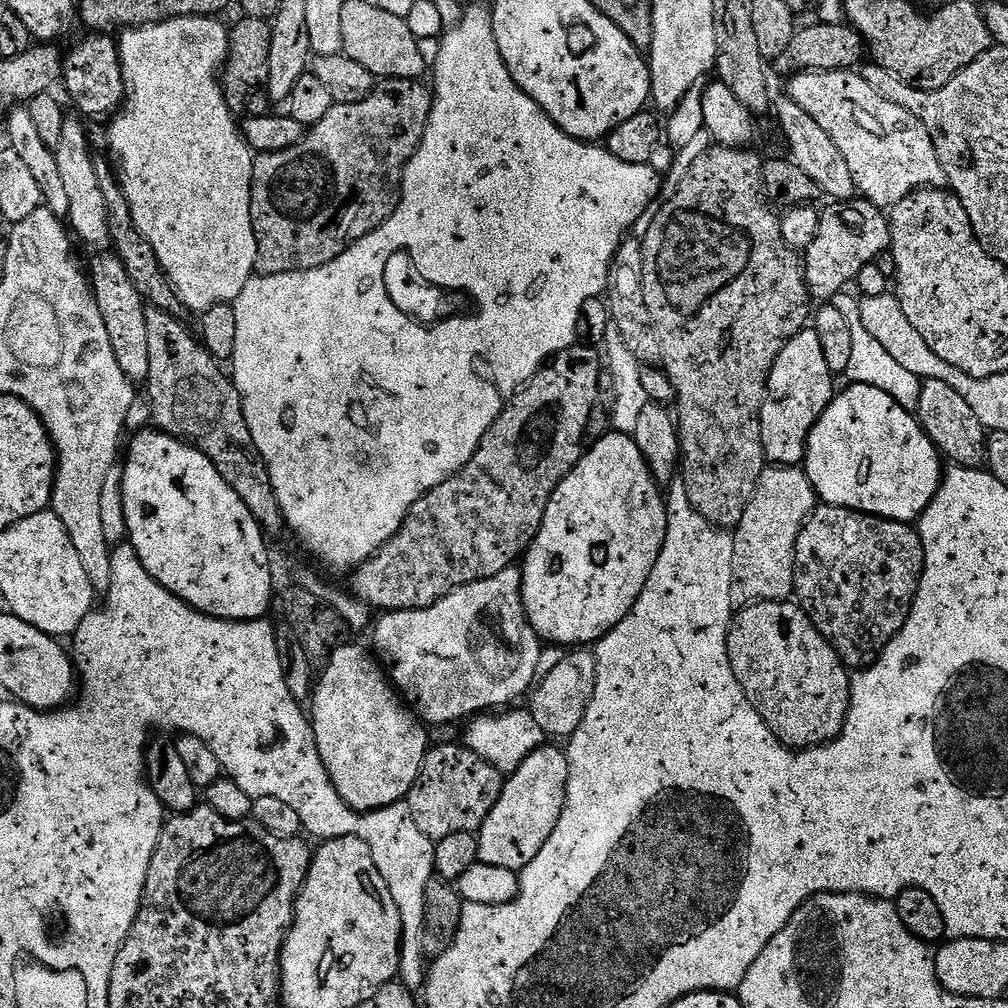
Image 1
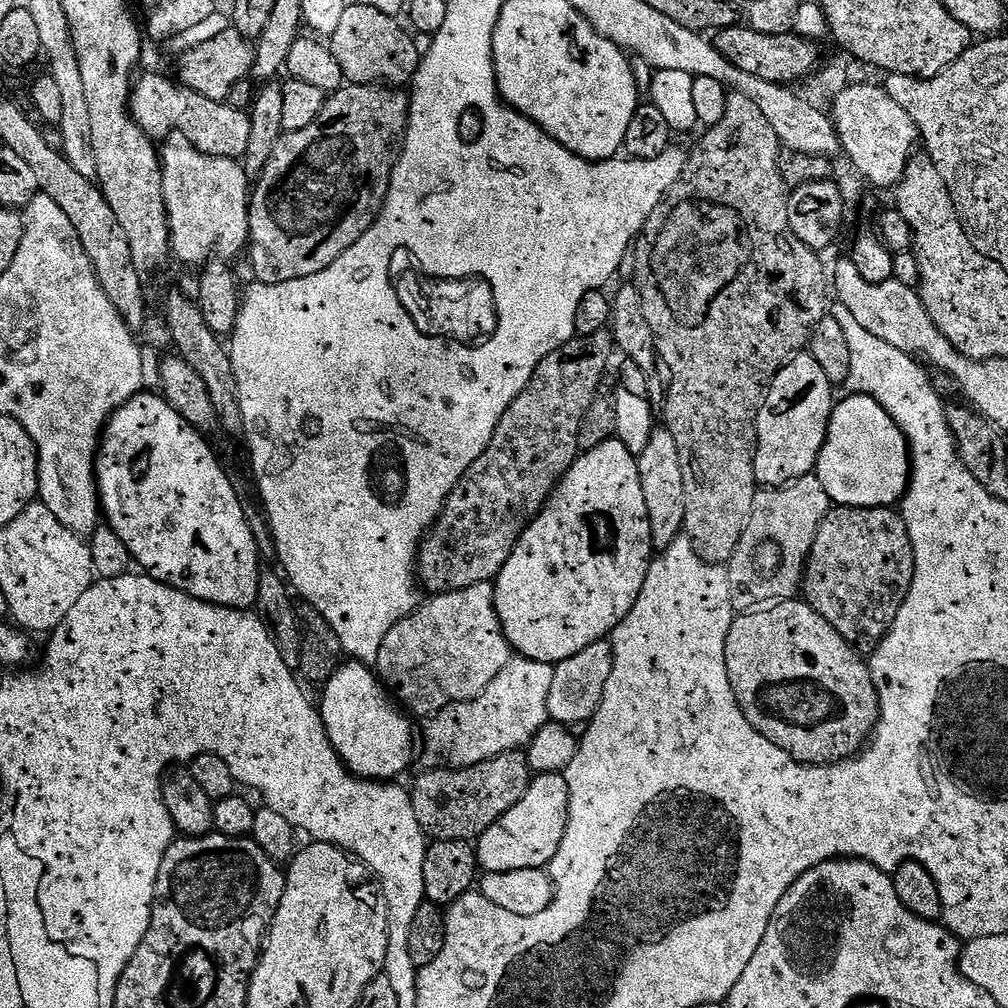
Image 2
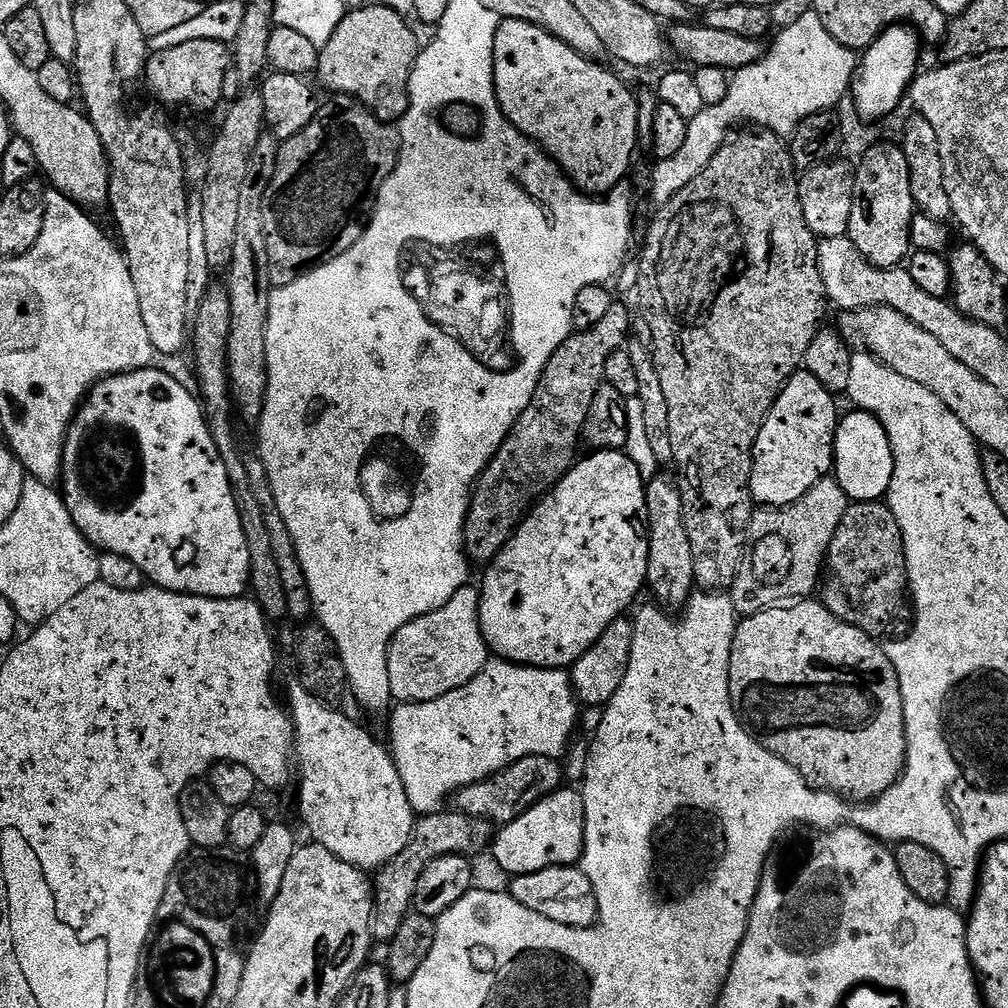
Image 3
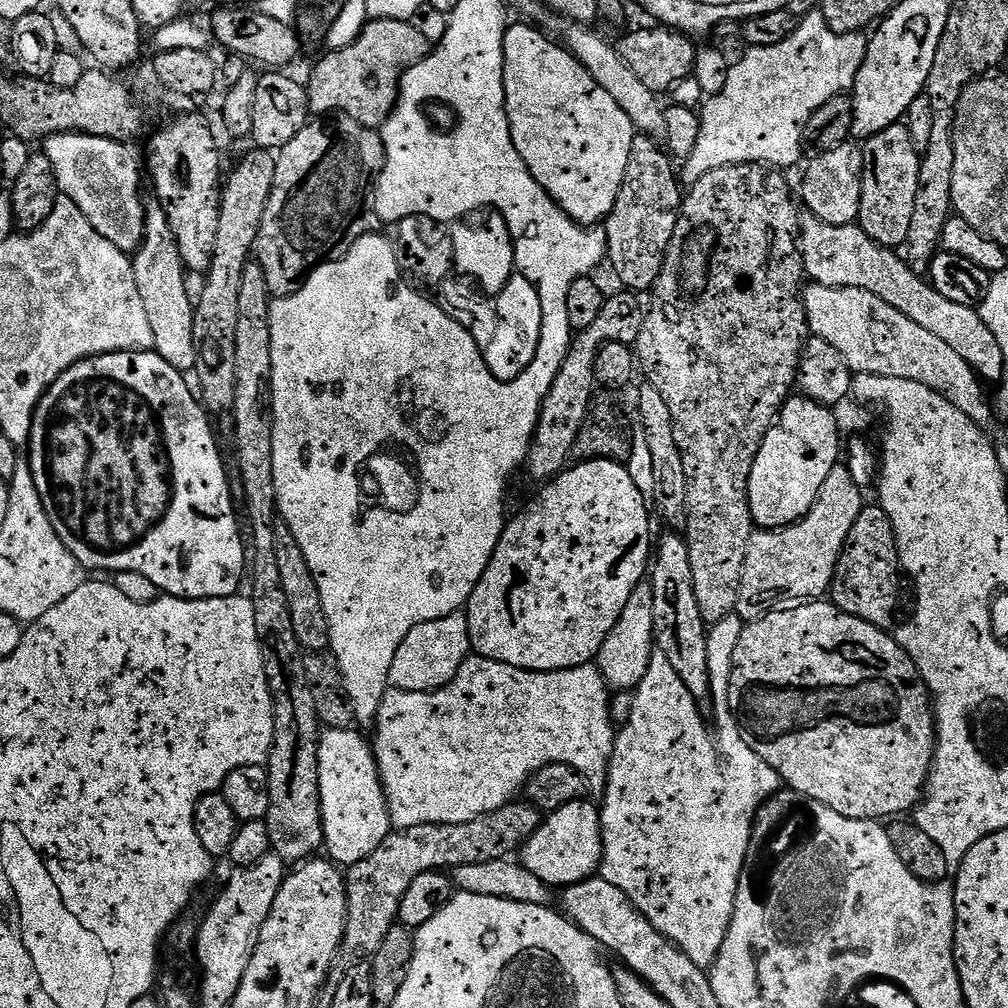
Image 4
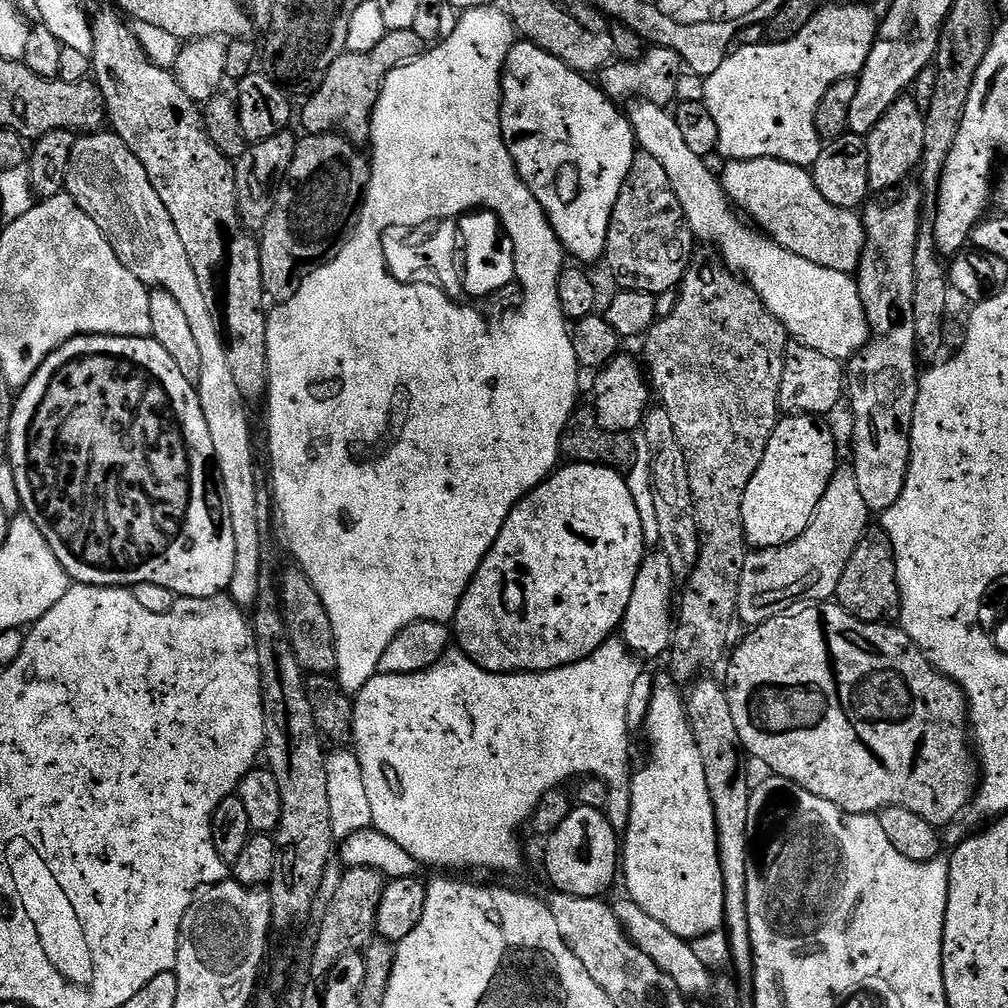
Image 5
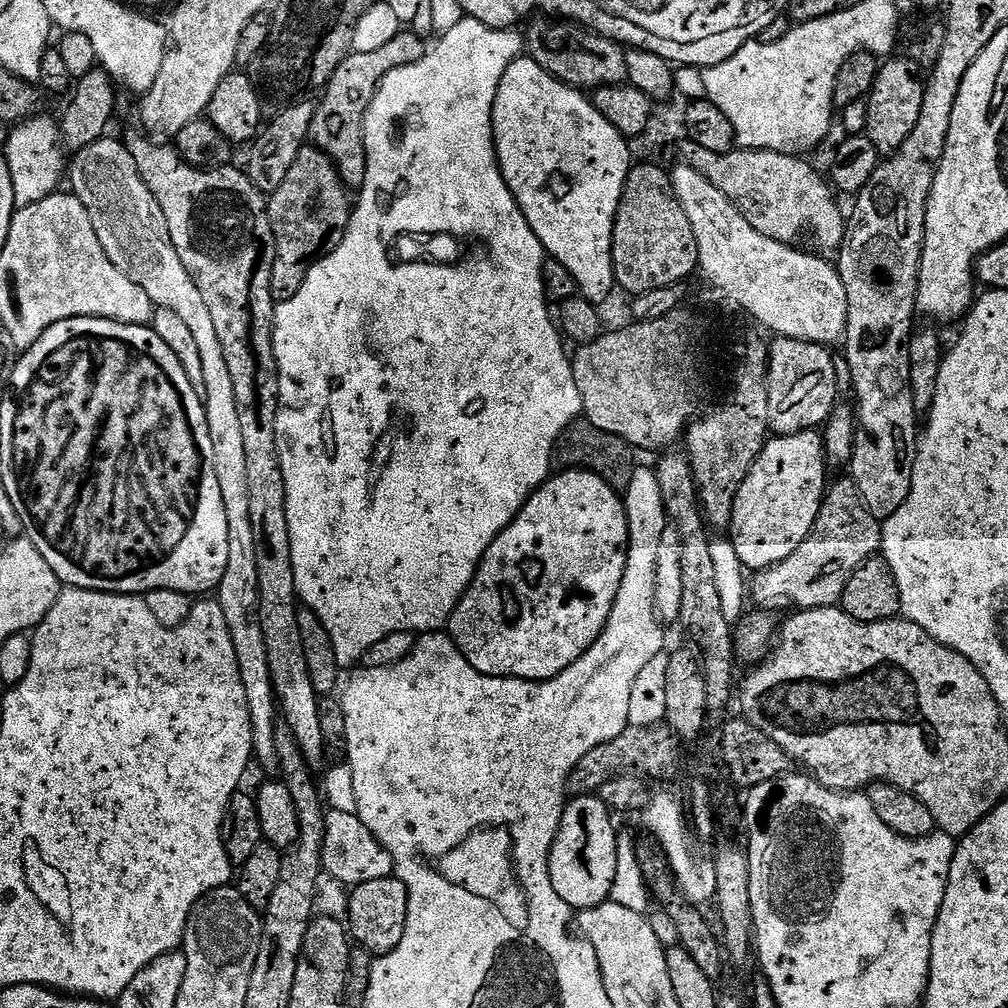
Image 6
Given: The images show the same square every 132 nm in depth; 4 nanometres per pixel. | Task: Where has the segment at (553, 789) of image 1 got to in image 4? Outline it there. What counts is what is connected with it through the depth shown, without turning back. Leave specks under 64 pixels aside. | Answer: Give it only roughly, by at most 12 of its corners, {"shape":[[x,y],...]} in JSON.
{"shape":[[588,798],[547,813],[522,849],[557,890],[597,875],[600,810]]}

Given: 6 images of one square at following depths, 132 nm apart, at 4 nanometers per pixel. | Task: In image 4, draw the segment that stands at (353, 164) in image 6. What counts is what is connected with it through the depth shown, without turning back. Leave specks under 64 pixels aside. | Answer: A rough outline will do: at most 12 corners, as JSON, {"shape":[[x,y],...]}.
{"shape":[[369,19],[306,80],[309,113],[383,129],[429,55],[411,20]]}

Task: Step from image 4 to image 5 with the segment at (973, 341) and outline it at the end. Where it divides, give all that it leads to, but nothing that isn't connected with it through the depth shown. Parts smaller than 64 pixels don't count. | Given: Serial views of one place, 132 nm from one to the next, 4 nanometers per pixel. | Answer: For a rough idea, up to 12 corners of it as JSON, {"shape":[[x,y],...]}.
{"shape":[[729,160],[728,199],[769,240],[855,273],[864,221],[809,169]]}

